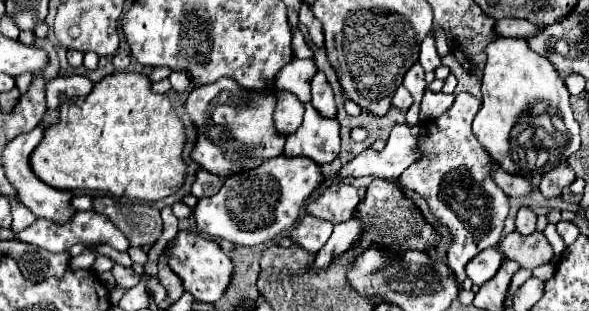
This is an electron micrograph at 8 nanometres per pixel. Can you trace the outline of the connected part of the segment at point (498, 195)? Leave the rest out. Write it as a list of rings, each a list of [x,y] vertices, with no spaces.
[[[462,91],[456,95],[454,105],[446,113],[424,121],[424,131],[418,139],[422,159],[420,163],[412,163],[412,167],[408,167],[398,177],[400,187],[412,189],[424,197],[436,221],[450,231],[452,245],[448,245],[446,263],[454,271],[458,283],[466,279],[464,267],[474,255],[478,255],[482,249],[498,245],[500,233],[504,229],[504,219],[510,209],[508,195],[494,183],[490,175],[490,155],[482,149],[470,129],[478,109],[480,99],[468,91]]]

